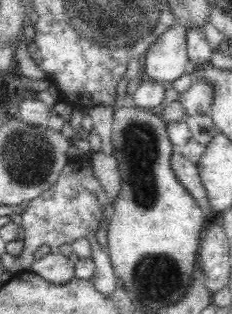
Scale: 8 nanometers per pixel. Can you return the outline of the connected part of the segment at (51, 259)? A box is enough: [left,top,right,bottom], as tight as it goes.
[31,251,75,284]

